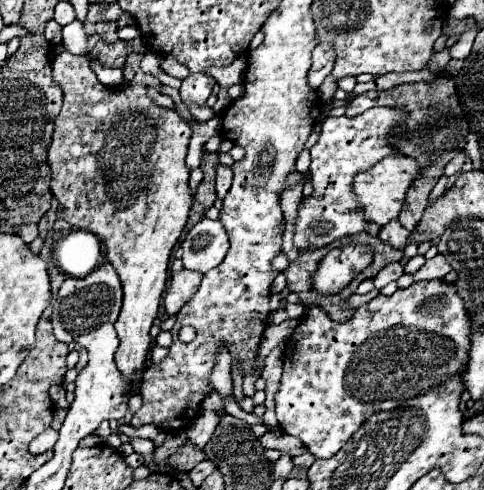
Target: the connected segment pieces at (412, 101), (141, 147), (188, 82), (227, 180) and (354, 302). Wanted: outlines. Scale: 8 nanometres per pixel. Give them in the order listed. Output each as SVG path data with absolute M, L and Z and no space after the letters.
M440 75L440 79L432 85L426 83L406 83L406 85L398 85L392 87L388 91L366 91L358 97L354 97L354 101L350 103L346 115L360 115L362 111L366 111L368 107L374 105L386 105L386 107L402 107L406 111L410 111L408 119L404 123L400 123L398 127L394 127L392 131L392 145L408 157L414 157L420 167L424 167L424 177L418 179L408 195L406 195L406 203L404 203L404 211L400 213L400 223L402 227L406 227L408 231L414 231L418 221L422 219L426 201L428 201L428 193L432 191L434 183L444 175L444 167L446 163L464 149L464 135L468 133L468 123L464 121L458 97L456 97L456 89L450 77Z
M62 51L54 63L52 63L52 79L54 83L58 83L64 91L64 105L62 105L62 111L60 115L56 117L56 123L54 123L54 135L52 135L52 145L48 149L48 165L52 169L52 183L50 183L50 189L54 193L54 197L60 201L60 215L64 221L68 221L74 229L88 229L92 231L94 235L98 235L98 239L106 245L106 259L112 263L112 267L116 269L116 273L120 275L122 279L122 287L124 287L124 303L122 303L122 311L120 311L120 317L116 321L116 331L118 331L118 337L120 337L120 347L116 351L116 365L120 369L120 373L124 375L124 381L126 381L126 395L134 395L140 391L140 379L142 379L142 373L146 369L146 361L148 361L148 351L150 351L150 343L152 343L152 337L150 337L150 327L156 319L156 313L158 313L158 305L160 305L160 299L162 299L162 293L166 289L166 279L168 279L168 259L170 259L170 253L176 245L176 241L180 239L180 233L186 225L186 219L188 219L188 211L190 211L190 205L192 205L192 193L188 189L188 177L190 177L190 171L186 169L186 149L188 149L188 139L190 139L190 127L186 121L182 121L178 117L176 111L170 111L170 109L164 109L160 105L156 105L148 95L146 95L146 89L144 85L132 85L128 83L124 89L108 89L104 87L98 79L96 79L96 73L92 71L90 67L90 61L86 55L72 55L68 51Z
M206 73L188 75L186 79L182 79L180 97L182 97L184 105L198 105L200 107L210 97L214 85L216 85L216 79L210 77L210 75L206 75Z
M220 165L216 169L216 195L218 199L224 199L224 195L228 193L230 185L232 185L232 169L228 165Z
M374 288L372 291L368 292L367 294L364 295L359 295L357 293L354 293L350 295L346 303L351 307L351 308L358 308L368 302L370 302L376 295L379 294L379 290L377 288Z

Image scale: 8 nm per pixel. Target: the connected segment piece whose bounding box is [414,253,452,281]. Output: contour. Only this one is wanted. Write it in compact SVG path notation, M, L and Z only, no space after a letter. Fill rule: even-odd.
M438 253L436 257L428 259L428 261L414 273L414 281L420 281L420 279L424 279L424 281L440 279L440 277L444 277L450 269L452 269L452 267L450 267L450 263L446 261L446 257L444 257L442 253Z

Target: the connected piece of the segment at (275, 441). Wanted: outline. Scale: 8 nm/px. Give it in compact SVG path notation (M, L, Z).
M280 430L268 431L258 439L265 449L277 449L289 453L292 457L307 451L307 447L296 437L290 436Z

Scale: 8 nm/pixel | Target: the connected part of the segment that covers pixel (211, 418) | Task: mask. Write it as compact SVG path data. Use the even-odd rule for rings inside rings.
M202 411L200 417L196 417L196 419L190 421L190 425L186 429L188 439L194 445L204 447L210 441L210 437L212 437L218 421L220 421L220 413L218 411Z

